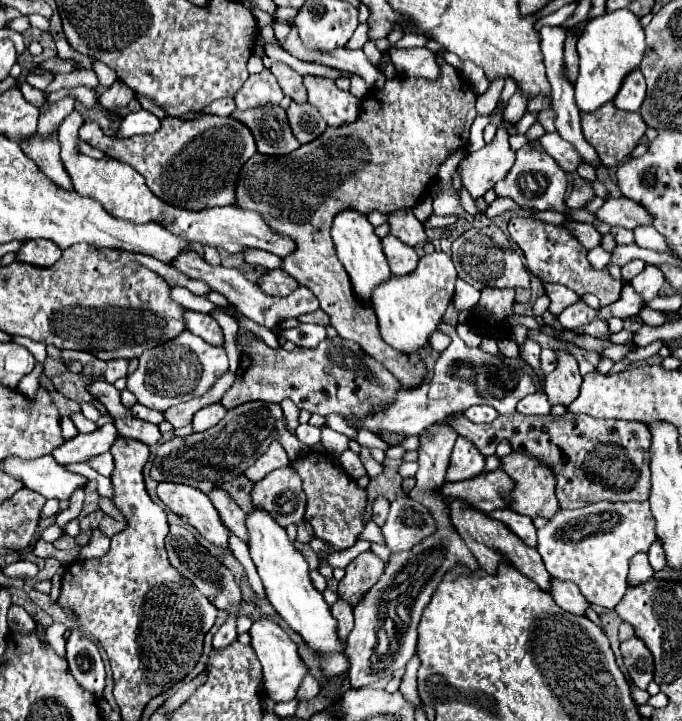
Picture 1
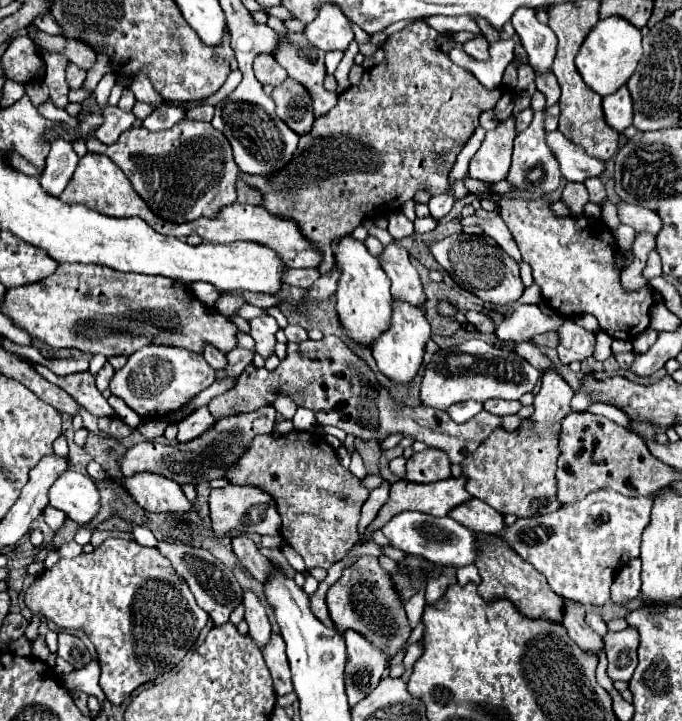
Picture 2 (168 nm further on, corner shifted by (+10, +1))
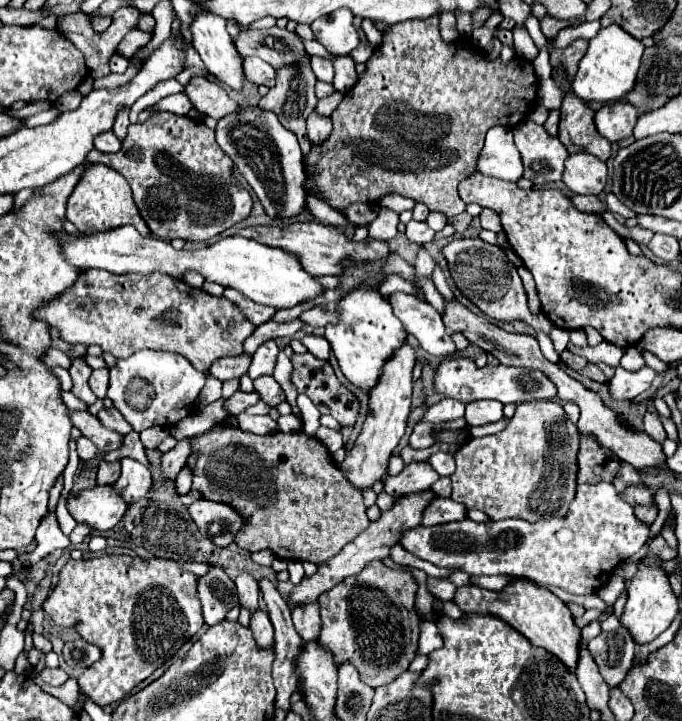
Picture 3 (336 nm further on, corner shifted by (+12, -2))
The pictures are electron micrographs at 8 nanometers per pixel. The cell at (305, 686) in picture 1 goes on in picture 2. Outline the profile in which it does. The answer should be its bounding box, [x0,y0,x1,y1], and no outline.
[262,634,292,696]

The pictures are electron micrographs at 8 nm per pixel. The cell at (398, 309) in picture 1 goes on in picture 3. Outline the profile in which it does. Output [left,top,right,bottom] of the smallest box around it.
[340,343,414,491]

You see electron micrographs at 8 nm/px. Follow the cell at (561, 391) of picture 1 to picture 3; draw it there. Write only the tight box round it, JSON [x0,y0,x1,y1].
[452,401,580,523]

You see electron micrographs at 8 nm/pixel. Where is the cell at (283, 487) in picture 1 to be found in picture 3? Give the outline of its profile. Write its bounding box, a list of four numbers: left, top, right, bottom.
[188,499,244,547]

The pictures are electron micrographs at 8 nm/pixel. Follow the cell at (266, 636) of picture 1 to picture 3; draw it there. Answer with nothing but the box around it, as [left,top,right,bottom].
[236,573,258,613]

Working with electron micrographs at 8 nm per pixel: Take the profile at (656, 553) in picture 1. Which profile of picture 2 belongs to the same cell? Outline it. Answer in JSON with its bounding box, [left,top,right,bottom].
[612,558,642,604]

